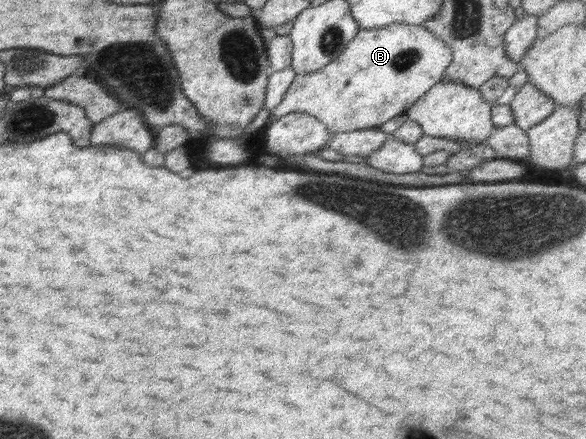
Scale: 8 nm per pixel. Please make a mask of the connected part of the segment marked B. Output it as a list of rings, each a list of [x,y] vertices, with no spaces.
[[[402,22],[374,28],[359,28],[348,47],[319,70],[295,74],[290,87],[283,95],[276,109],[270,111],[269,125],[284,115],[301,112],[319,119],[332,132],[349,132],[368,128],[378,128],[392,117],[409,110],[433,85],[443,78],[445,69],[450,65],[452,50],[424,26]]]

